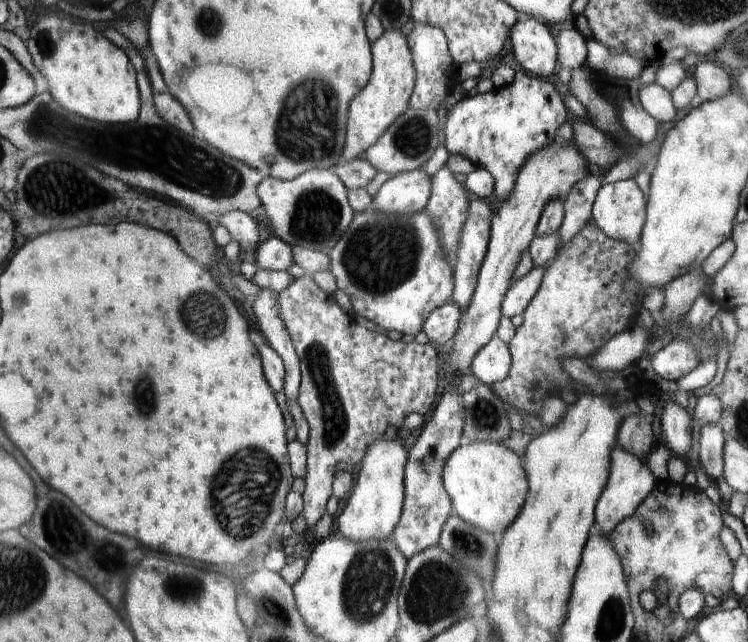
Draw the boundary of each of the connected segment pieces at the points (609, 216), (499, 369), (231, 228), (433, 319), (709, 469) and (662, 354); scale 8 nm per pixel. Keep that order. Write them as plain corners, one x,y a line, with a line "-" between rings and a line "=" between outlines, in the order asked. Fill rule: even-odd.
633,178
606,182
597,191
591,211
592,221
609,238
622,240
638,251
640,250
640,234
645,224
646,208
647,198
=
496,336
476,354
472,364
471,373
479,383
492,386
502,382
511,368
511,355
508,346
=
238,211
224,212
216,220
230,232
232,241
239,243
240,251
246,252
251,261
254,250
260,246
257,222
249,214
=
454,300
450,304
444,304
436,308
426,318
423,328
424,334
428,336
430,342
444,346
446,342
452,342
454,339
462,316
462,312
=
704,424
698,442
698,460
701,468
712,481
723,478
725,434
718,424
=
671,340
650,357
651,368
662,378
675,383
701,364
696,350
688,342

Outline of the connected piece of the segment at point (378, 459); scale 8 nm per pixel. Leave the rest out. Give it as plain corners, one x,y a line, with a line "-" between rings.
398,436
389,440
386,437
368,446
360,471
354,474
356,486
348,498
348,504
338,516
338,530
344,538
352,542
370,538
390,538
401,518
405,496
404,472
408,452

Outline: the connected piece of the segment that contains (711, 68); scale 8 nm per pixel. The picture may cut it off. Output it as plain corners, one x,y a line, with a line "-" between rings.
714,62
699,63
694,78
696,78
697,95
702,102
712,102
716,98
722,98
724,94
728,96
732,88
726,70

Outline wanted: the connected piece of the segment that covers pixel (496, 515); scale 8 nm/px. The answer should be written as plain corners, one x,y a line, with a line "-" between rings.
463,441
442,470
442,484
451,502
451,513
467,524
486,530
498,542
520,513
528,492
523,459
513,450
492,442

